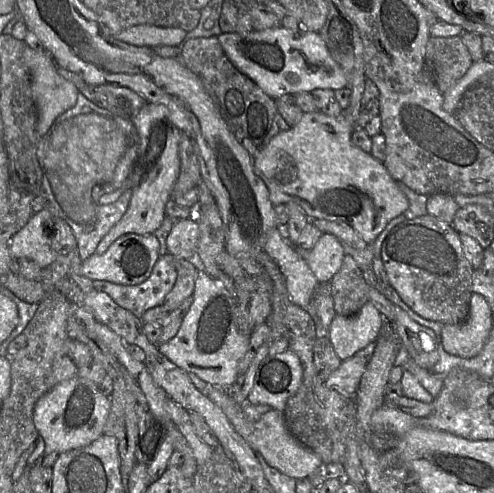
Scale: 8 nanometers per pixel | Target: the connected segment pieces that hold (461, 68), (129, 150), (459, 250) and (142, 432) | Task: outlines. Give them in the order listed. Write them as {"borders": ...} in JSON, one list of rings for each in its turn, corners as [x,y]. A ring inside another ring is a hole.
{"borders":[[[[431,36],[427,42],[425,63],[432,70],[434,84],[442,94],[466,74],[473,62],[460,36]]],[[[79,92],[75,106],[61,114],[36,146],[36,166],[42,172],[40,194],[48,200],[48,209],[71,227],[76,250],[83,261],[95,253],[102,237],[121,218],[131,194],[127,176],[137,153],[138,135],[131,122],[90,102]]],[[[429,214],[407,219],[384,239],[381,259],[391,286],[419,316],[443,325],[467,319],[474,268],[465,257],[459,234],[452,225]]],[[[136,403],[138,436],[135,447],[135,462],[149,465],[165,439],[165,429],[147,409]]]]}

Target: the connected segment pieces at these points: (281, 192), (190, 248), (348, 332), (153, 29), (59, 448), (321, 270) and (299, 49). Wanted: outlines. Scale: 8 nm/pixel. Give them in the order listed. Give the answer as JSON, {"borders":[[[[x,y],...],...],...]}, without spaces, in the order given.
{"borders":[[[[321,112],[304,113],[300,121],[286,131],[272,137],[253,155],[255,173],[264,181],[274,206],[293,202],[300,206],[309,219],[344,222],[351,226],[367,245],[371,245],[388,223],[403,214],[409,201],[382,162],[352,142],[355,125],[341,115],[332,117]]],[[[193,218],[174,222],[166,240],[167,252],[175,258],[193,260],[199,242],[199,226]]],[[[370,301],[353,315],[336,314],[328,330],[328,337],[337,357],[343,361],[375,342],[383,320],[382,314]]],[[[139,24],[123,29],[115,35],[115,38],[135,46],[152,48],[166,45],[175,47],[183,41],[186,33],[186,31],[176,27]]],[[[77,376],[56,384],[38,399],[33,410],[33,421],[39,435],[44,438],[44,455],[57,453],[89,445],[104,432],[109,414],[110,399],[100,390],[99,385]]],[[[323,233],[313,249],[303,258],[317,281],[328,284],[343,263],[345,250],[343,243],[334,235]]],[[[283,26],[249,32],[221,33],[218,41],[231,63],[254,81],[272,99],[316,89],[347,87],[346,76],[332,58],[318,32],[297,34]]]]}

